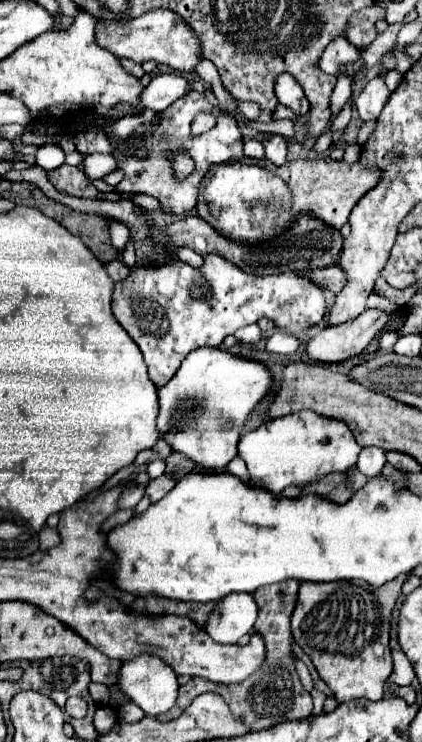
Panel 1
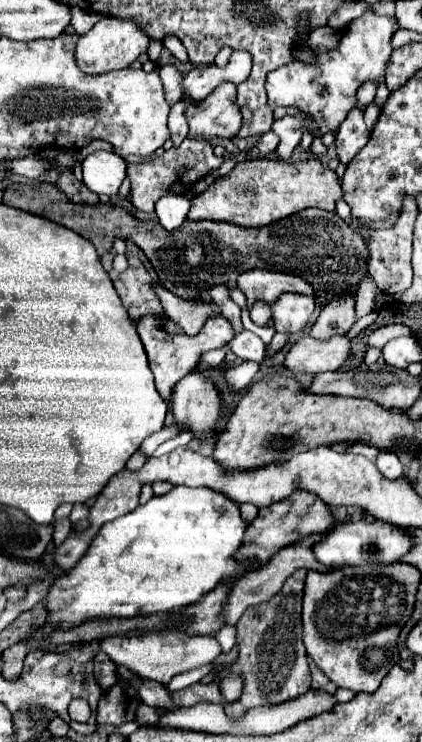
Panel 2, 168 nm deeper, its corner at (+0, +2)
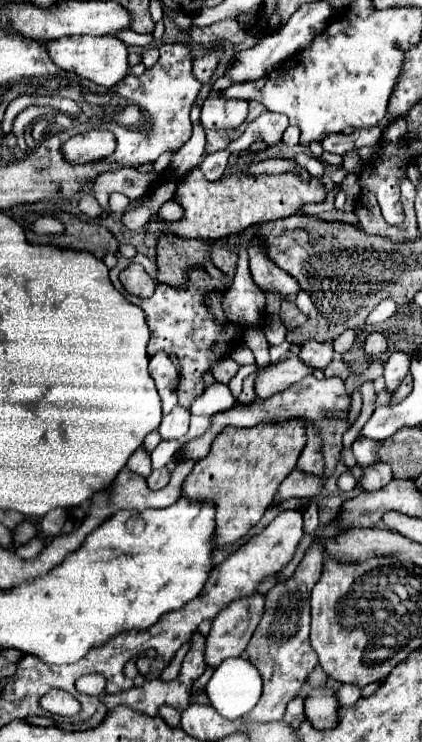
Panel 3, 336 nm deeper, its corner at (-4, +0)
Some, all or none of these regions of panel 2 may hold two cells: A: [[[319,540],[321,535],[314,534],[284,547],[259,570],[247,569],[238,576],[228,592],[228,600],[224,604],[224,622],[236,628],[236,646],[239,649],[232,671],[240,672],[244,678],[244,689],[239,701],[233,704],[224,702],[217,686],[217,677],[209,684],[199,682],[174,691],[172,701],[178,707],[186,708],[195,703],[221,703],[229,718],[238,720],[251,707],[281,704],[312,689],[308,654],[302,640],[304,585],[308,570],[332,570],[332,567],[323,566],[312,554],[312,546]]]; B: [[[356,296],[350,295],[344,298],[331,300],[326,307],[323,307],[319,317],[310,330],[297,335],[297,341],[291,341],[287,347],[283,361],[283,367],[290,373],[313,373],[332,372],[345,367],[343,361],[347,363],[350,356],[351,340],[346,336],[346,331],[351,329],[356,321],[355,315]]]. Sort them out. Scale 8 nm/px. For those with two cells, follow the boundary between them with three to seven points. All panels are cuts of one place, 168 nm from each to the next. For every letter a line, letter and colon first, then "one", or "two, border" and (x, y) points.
A: two, border (307, 570), (303, 567), (299, 568), (270, 598), (264, 602), (249, 606), (233, 625)
B: two, border (305, 332), (318, 340), (326, 340), (337, 334), (345, 334)

